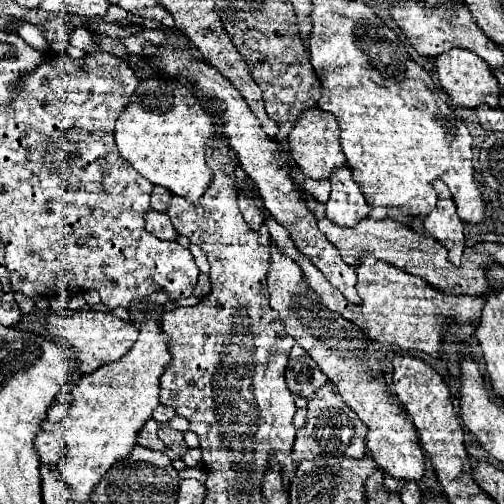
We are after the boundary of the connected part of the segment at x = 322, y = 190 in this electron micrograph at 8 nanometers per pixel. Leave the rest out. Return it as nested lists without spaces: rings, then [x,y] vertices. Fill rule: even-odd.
[[[306,178],[303,184],[304,190],[309,191],[314,199],[326,204],[329,199],[329,193],[331,190],[331,183],[327,179],[321,179],[321,181],[313,181],[311,178]]]

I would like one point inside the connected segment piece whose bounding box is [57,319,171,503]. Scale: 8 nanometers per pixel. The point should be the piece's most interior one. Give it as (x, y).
(108, 408)

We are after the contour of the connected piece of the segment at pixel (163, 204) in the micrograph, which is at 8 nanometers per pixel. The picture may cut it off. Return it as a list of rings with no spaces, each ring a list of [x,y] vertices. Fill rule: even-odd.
[[[155,187],[153,189],[153,195],[151,195],[151,209],[153,211],[165,211],[167,209],[167,203],[171,201],[171,193],[167,191],[167,189],[163,189],[163,187]]]

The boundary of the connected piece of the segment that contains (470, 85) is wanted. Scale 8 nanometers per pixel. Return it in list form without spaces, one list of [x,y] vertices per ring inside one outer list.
[[[451,49],[439,57],[435,57],[435,69],[441,83],[441,89],[449,95],[451,103],[457,107],[477,107],[487,103],[489,107],[499,107],[499,85],[489,65],[483,63],[477,55],[467,49]]]

